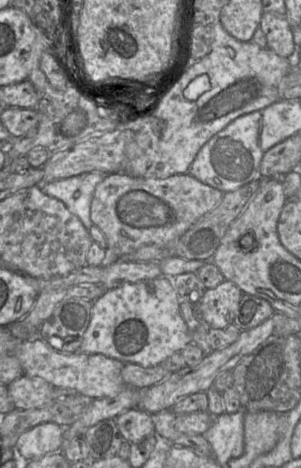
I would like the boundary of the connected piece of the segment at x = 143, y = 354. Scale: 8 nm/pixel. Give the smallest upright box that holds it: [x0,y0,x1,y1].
[79,277,191,367]

